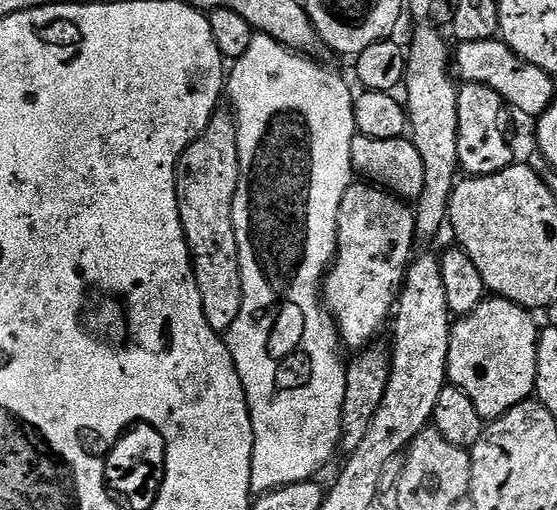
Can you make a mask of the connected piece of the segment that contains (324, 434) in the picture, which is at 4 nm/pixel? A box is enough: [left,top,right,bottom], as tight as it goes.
[227,34,358,494]

